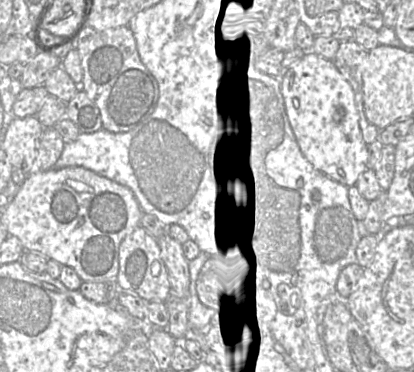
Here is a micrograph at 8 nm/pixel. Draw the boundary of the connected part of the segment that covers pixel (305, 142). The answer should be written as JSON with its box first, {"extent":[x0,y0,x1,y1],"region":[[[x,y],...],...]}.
{"extent":[278,54,370,188],"region":[[[303,54],[278,78],[284,111],[304,158],[326,177],[348,188],[368,170],[370,152],[359,124],[355,92],[332,60]]]}

